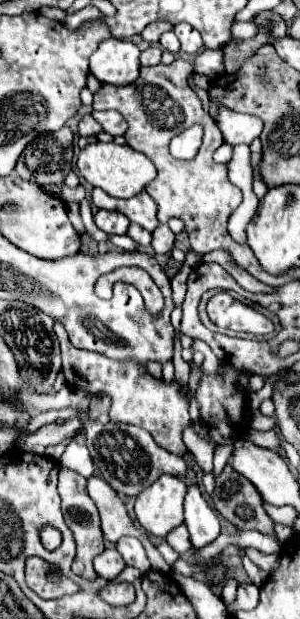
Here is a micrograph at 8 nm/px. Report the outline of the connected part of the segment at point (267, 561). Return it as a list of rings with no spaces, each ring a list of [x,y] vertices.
[[[247,548],[245,552],[255,565],[268,573],[279,567],[280,555],[262,555],[254,548]]]

